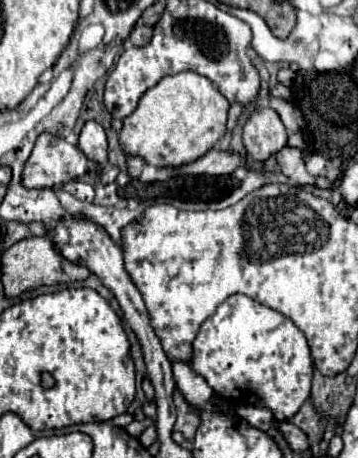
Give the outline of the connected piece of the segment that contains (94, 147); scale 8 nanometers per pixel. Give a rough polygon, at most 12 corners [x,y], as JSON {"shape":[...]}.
{"shape":[[87,121],[79,135],[79,149],[107,167],[107,137],[97,121]]}

